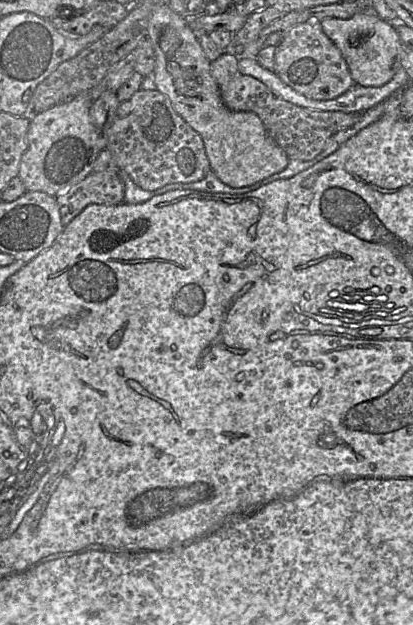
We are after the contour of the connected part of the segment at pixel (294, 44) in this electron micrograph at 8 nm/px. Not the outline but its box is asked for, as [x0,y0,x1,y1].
[273,19,355,100]

